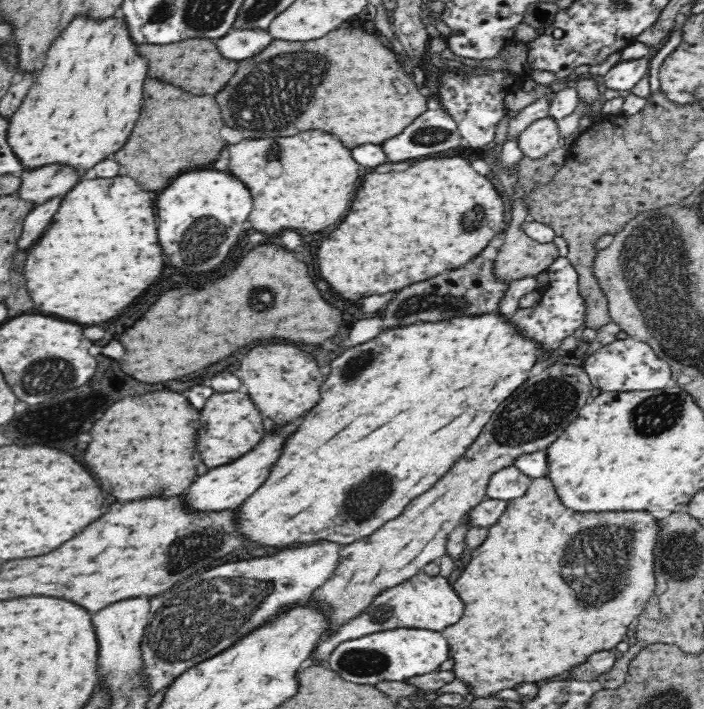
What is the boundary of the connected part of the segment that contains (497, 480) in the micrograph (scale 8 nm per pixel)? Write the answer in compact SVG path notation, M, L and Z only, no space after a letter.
M512 465L492 474L485 496L488 499L507 501L518 498L526 492L526 488L533 480L519 468L516 468L516 465Z

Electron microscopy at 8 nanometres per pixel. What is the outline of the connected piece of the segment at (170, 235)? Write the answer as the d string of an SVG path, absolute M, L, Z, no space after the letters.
M194 170L180 174L156 200L158 240L174 268L206 272L222 264L242 234L242 224L252 212L252 194L230 172Z

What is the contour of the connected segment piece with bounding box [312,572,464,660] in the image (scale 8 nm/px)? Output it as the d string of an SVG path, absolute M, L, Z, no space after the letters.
M418 572L414 576L404 580L398 586L392 586L376 594L376 598L368 604L368 608L348 622L340 624L334 633L322 638L314 649L314 660L324 660L332 654L332 651L347 640L360 638L365 634L374 634L376 631L394 630L399 628L434 630L442 632L444 628L456 624L464 614L464 604L456 596L453 586L448 583L446 577L439 574L428 576L424 572Z

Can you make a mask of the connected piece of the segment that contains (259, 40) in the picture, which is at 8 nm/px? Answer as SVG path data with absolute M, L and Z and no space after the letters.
M266 28L232 29L216 44L224 58L244 60L260 54L274 39Z

